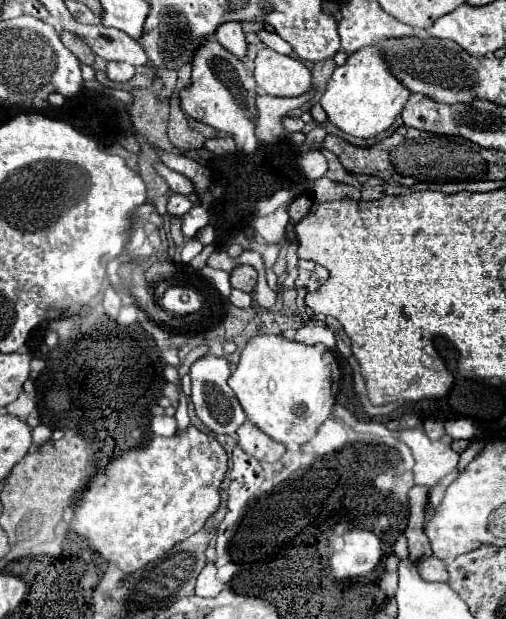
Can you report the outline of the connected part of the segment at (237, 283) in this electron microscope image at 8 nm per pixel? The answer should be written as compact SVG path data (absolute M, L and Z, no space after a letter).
M238 265L232 275L230 275L230 283L234 289L240 289L240 291L246 291L246 293L252 293L254 287L256 287L256 279L258 279L258 273L252 265Z

